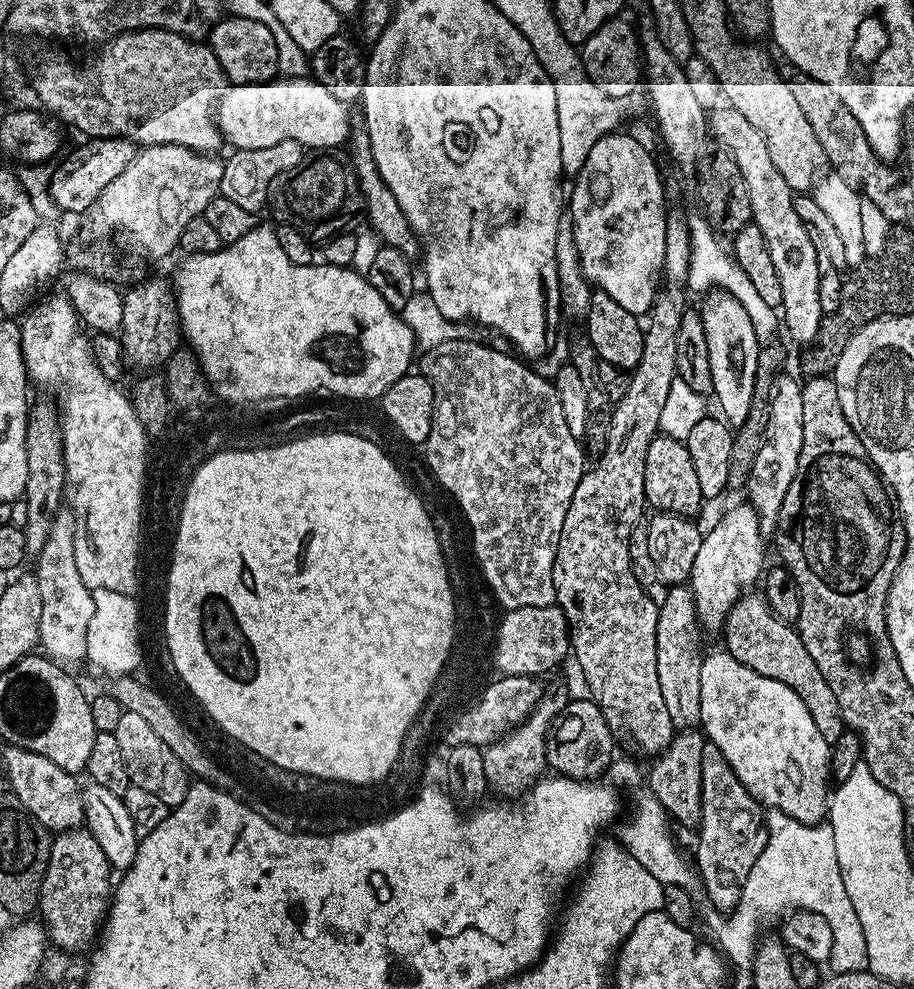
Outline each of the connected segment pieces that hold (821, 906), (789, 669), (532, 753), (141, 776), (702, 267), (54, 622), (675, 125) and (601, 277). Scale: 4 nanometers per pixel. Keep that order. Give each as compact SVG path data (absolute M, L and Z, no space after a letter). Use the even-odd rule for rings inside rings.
M768 808L766 812L768 821L768 841L764 852L758 854L758 862L750 870L750 874L744 883L744 889L740 895L740 903L734 909L731 918L725 918L720 914L712 914L708 924L712 927L715 943L722 949L723 955L733 965L744 970L751 969L754 955L754 936L752 940L752 919L756 916L756 908L764 904L764 900L772 908L784 908L783 910L811 910L822 914L826 922L830 922L830 930L834 930L834 950L830 961L832 972L862 972L868 967L868 955L866 954L866 934L862 934L862 922L858 922L858 914L854 911L854 905L846 894L846 885L842 882L842 870L838 870L838 854L834 850L834 830L827 822L819 824L803 824L786 814L782 814L776 808Z
M745 594L730 610L724 622L722 635L723 647L742 666L750 666L750 670L758 670L766 678L774 678L774 682L782 682L806 702L806 710L810 710L810 718L814 718L814 726L822 730L822 738L828 745L838 742L838 738L846 730L844 719L840 717L840 707L834 698L834 690L830 690L830 682L822 678L822 670L810 658L810 650L802 646L802 638L793 625L779 620L773 614L770 605L763 595Z
M554 682L549 687L547 685L541 691L541 696L530 716L518 727L483 749L484 776L492 792L502 795L499 796L502 798L519 797L545 773L547 769L545 739L548 737L553 719L568 705L569 699L570 693L564 683Z
M124 712L122 718L118 718L118 726L115 731L118 738L118 747L122 750L122 762L126 762L126 774L131 786L142 786L142 790L156 795L161 802L166 802L169 810L177 808L186 798L190 773L184 767L174 750L154 734L150 722L133 712Z
M697 214L697 216L689 215L687 222L690 238L692 239L687 287L689 289L704 288L703 290L723 290L728 292L735 300L742 302L742 306L746 306L746 312L750 314L756 331L761 334L767 333L766 331L774 331L776 324L778 328L777 309L766 306L766 301L758 295L758 290L754 290L754 282L750 282L750 278L746 276L733 253L728 248L726 250L720 245L719 239L721 237L718 235L716 228L700 214Z
M61 510L57 513L54 524L50 526L50 538L46 538L46 546L42 546L42 550L34 556L36 560L34 575L38 582L39 593L42 594L38 644L51 659L63 662L65 665L85 659L87 628L95 612L93 591L86 586L86 582L82 582L82 577L78 574L78 565L74 563L75 521L74 514L70 510Z
M648 26L648 28L640 28L638 35L640 37L640 43L642 45L642 72L646 77L646 84L648 80L648 96L652 99L652 108L656 111L656 120L660 126L660 132L664 135L664 142L668 146L668 152L672 155L672 160L677 164L678 167L681 168L684 172L692 172L695 173L697 171L698 165L701 163L702 155L700 156L700 151L704 148L704 139L709 139L710 136L710 116L709 113L702 106L702 102L698 102L698 97L696 97L693 93L693 87L691 85L691 80L687 76L685 72L685 65L674 58L674 54L670 54L670 50L666 50L666 46L662 46L662 42L658 34L656 33L655 27Z
M617 130L609 132L603 136L598 142L594 142L594 146L590 150L590 154L586 154L586 162L580 167L580 172L574 177L576 184L572 188L572 209L570 215L573 218L574 242L578 246L578 258L582 262L582 270L584 278L589 285L595 286L599 291L610 294L610 298L614 298L614 302L618 302L618 306L623 306L625 310L630 310L630 314L643 317L645 314L651 313L652 303L656 301L656 294L662 284L662 273L664 271L664 255L666 254L666 222L668 221L668 208L666 201L666 184L660 181L660 172L656 169L656 164L652 161L652 156L635 140L632 136L623 136L623 131Z

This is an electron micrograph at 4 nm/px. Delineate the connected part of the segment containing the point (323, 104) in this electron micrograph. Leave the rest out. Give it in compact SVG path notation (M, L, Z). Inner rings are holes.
M273 78L261 84L232 84L225 87L216 105L216 127L233 149L262 150L277 142L293 140L306 150L336 148L350 140L349 105L338 102L326 86L311 78Z

